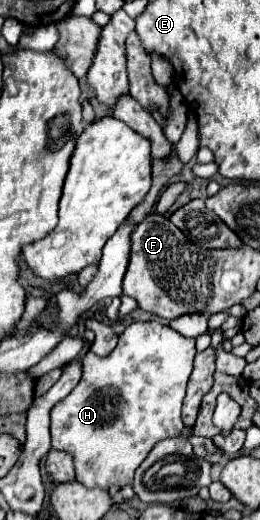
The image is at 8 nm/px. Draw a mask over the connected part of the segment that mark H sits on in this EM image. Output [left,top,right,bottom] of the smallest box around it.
[50,320,196,488]

